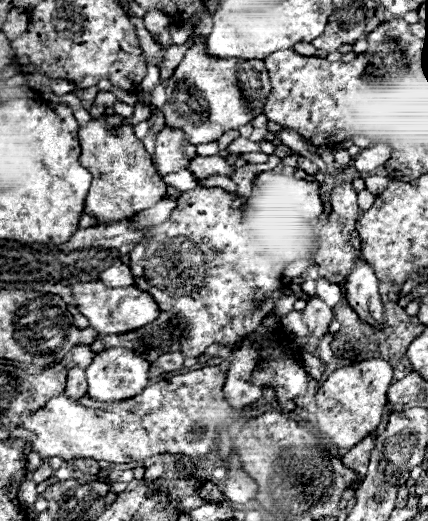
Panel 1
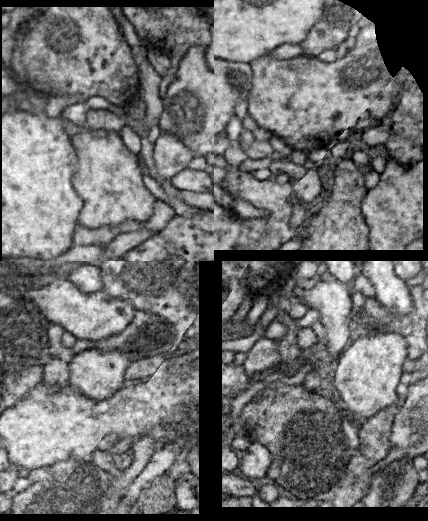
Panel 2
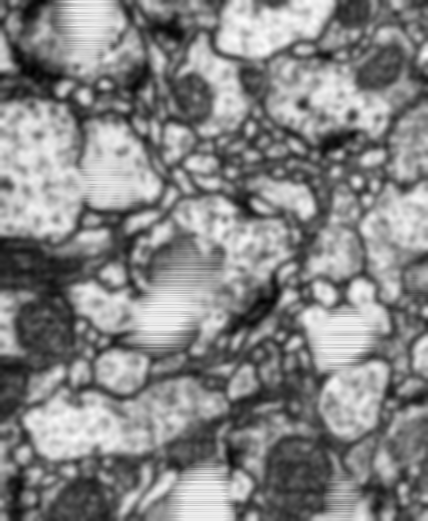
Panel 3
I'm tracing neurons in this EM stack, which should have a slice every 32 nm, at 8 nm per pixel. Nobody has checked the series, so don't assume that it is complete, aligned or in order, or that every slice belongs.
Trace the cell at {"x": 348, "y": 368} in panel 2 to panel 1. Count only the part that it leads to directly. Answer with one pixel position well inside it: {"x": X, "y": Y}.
{"x": 350, "y": 406}

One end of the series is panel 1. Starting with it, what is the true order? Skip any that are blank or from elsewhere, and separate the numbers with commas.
1, 3, 2

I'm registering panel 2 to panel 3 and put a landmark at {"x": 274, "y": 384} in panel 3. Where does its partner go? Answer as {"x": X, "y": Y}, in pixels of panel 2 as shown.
{"x": 291, "y": 358}

